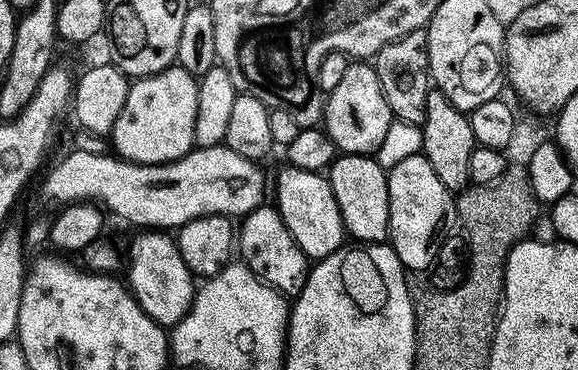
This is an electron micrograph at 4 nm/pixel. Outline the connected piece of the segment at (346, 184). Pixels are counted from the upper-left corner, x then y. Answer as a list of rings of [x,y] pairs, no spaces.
[[[346,154],[334,157],[327,171],[331,192],[335,192],[335,204],[339,204],[339,216],[343,216],[346,235],[361,244],[384,243],[389,236],[389,175],[376,157],[367,154]]]

